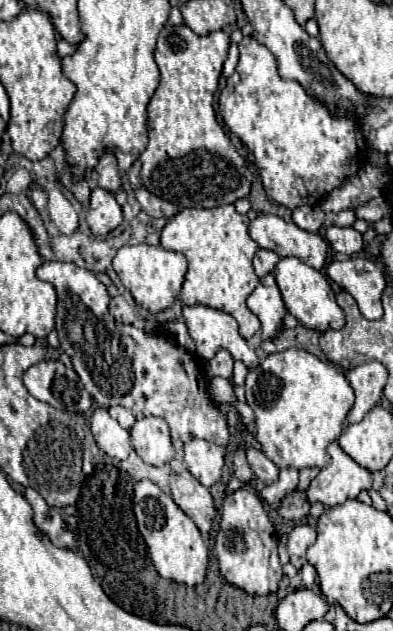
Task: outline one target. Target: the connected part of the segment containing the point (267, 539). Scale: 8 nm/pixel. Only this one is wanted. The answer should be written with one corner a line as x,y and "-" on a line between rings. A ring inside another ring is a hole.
242,491
244,493
232,493
222,505
222,521
216,535
216,557
220,563
220,573
228,583
236,585
248,595
276,593
278,583
284,577
276,551
276,531
262,499
258,499
254,491

